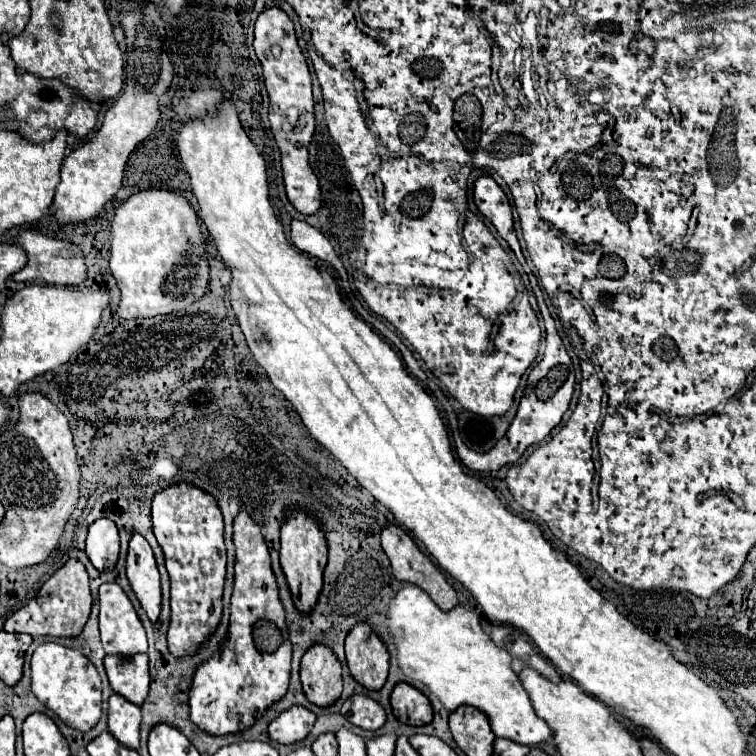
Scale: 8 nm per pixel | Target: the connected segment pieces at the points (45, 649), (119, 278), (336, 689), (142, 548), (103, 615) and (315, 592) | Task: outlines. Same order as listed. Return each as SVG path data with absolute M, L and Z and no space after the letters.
M56 643L40 645L32 655L32 693L44 707L56 713L68 727L84 733L90 731L102 715L100 677L96 673L96 667L76 649L68 649Z
M146 189L122 203L112 219L110 271L122 293L118 305L122 319L166 315L198 301L208 285L208 257L188 199L178 191Z
M314 645L302 657L300 681L310 703L330 707L342 693L342 665L328 647Z
M134 533L130 539L126 573L136 599L140 601L148 619L156 623L160 615L160 575L152 547L140 533Z
M118 583L100 587L100 639L106 655L146 653L144 627Z
M292 509L280 533L280 565L292 593L292 603L296 603L300 615L308 615L308 611L312 611L312 607L316 605L322 587L322 571L326 567L326 553L328 547L320 525L310 515Z

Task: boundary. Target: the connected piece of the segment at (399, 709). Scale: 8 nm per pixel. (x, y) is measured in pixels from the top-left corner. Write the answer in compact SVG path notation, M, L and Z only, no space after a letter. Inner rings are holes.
M398 683L390 697L394 717L406 725L426 725L432 721L432 705L418 689L408 683Z

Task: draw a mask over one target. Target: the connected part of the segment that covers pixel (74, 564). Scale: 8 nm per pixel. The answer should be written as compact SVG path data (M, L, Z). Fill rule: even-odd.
M68 559L62 569L58 569L48 581L48 597L36 597L32 603L18 609L12 617L8 617L4 631L8 633L28 633L32 637L76 637L84 629L92 607L92 595L88 587L88 573L84 565L76 559ZM52 589L52 591L50 591Z

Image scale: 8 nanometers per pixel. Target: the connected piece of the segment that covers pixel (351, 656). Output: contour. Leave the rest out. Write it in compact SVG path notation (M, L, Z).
M358 623L346 637L346 661L356 683L380 691L390 667L390 655L368 623Z

